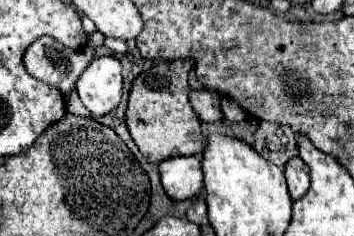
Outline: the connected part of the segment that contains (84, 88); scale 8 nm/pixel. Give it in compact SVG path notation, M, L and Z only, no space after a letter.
M111 55L93 57L77 79L77 93L83 105L101 117L111 113L121 101L121 63Z

